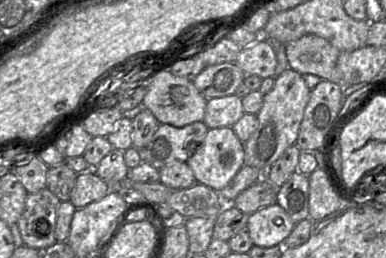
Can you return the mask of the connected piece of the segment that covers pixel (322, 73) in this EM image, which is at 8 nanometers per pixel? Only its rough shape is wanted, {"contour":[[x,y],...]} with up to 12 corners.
{"contour":[[306,34],[285,44],[289,68],[342,84],[340,50]]}

